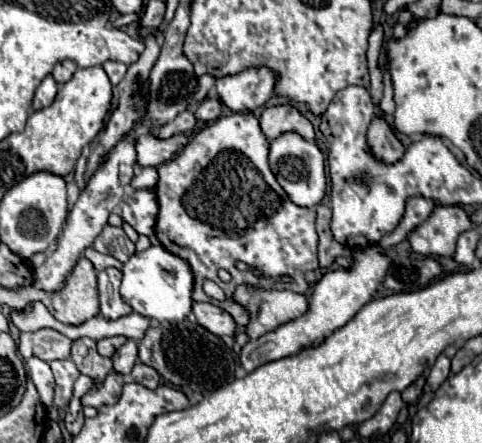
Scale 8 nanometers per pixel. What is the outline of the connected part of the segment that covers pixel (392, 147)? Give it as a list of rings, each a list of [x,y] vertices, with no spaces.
[[[383,116],[373,118],[367,132],[367,142],[371,152],[385,162],[397,162],[405,154],[405,146],[395,136],[395,132],[391,130],[391,126]]]

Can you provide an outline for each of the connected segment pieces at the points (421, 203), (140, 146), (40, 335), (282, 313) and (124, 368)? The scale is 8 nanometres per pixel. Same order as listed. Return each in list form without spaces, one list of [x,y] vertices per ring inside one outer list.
[[[409,198],[405,214],[403,214],[403,220],[399,222],[399,226],[389,236],[385,236],[385,238],[379,240],[379,246],[391,248],[391,246],[399,244],[401,240],[405,240],[407,234],[415,226],[419,226],[421,222],[425,222],[429,218],[429,214],[433,212],[433,208],[435,208],[435,200],[431,200],[431,198]]]
[[[151,130],[141,132],[135,138],[135,150],[137,150],[137,166],[147,168],[147,166],[159,166],[167,160],[173,158],[185,144],[187,144],[185,134],[175,134],[171,138],[157,138]]]
[[[37,330],[37,332],[21,332],[19,336],[19,354],[27,360],[37,356],[45,362],[69,358],[71,340],[57,330]]]
[[[239,286],[237,292],[245,292],[243,304],[251,312],[251,320],[245,332],[251,340],[275,330],[277,326],[291,322],[307,312],[307,298],[291,290],[255,290]]]
[[[127,340],[113,356],[113,368],[115,372],[121,372],[121,374],[129,374],[133,364],[137,360],[137,342],[135,340]]]

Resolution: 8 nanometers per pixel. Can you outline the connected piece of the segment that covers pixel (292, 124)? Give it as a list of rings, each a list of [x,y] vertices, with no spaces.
[[[279,104],[265,108],[261,114],[261,130],[263,134],[273,140],[283,132],[297,132],[305,140],[313,142],[315,140],[315,130],[313,124],[291,104]]]

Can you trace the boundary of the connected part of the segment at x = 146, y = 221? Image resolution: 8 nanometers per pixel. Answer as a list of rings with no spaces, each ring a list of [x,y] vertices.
[[[153,188],[135,190],[135,194],[123,202],[121,218],[131,224],[137,234],[151,236],[157,222],[157,196]]]

